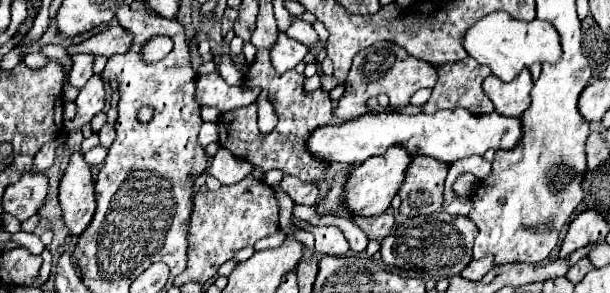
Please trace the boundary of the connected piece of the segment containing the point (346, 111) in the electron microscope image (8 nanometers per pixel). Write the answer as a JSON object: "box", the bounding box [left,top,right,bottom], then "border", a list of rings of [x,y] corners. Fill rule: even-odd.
{"box":[335,42,437,120],"border":[[[377,42],[377,44],[361,50],[353,58],[353,66],[351,66],[351,72],[345,82],[345,94],[341,96],[341,100],[335,108],[335,114],[341,120],[355,120],[357,116],[369,114],[373,110],[367,106],[367,100],[375,98],[379,94],[389,96],[387,112],[397,112],[397,110],[409,106],[411,96],[419,88],[433,88],[435,82],[437,82],[437,68],[429,68],[429,64],[425,64],[423,60],[413,60],[413,56],[409,56],[403,48],[397,48],[397,44]]]}

